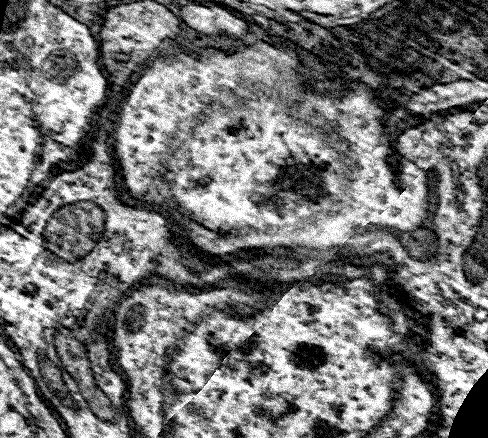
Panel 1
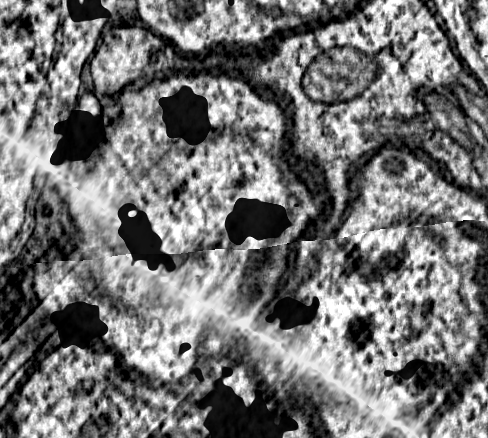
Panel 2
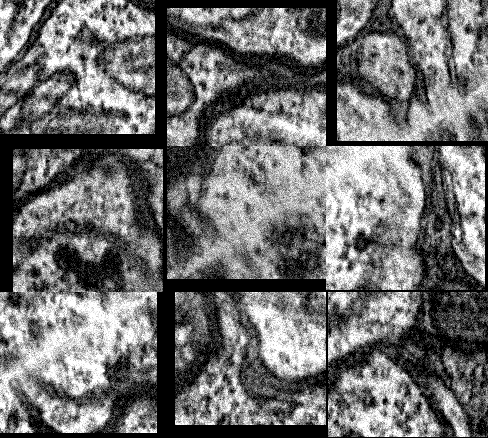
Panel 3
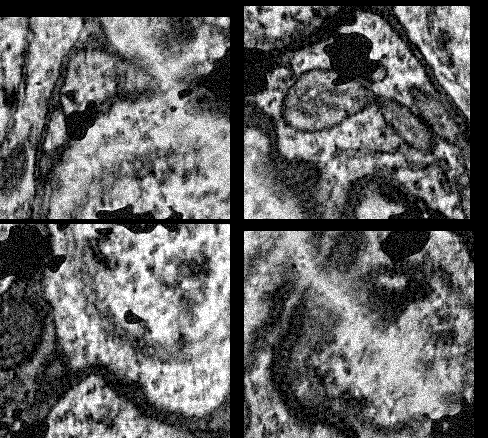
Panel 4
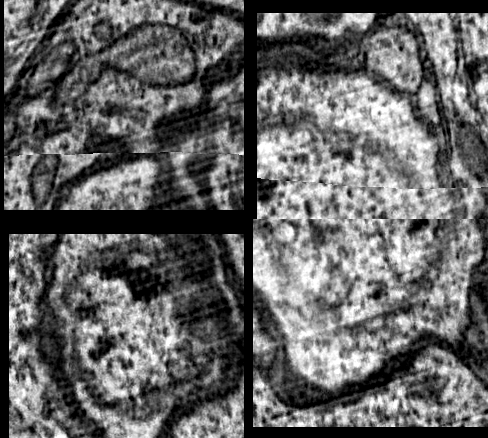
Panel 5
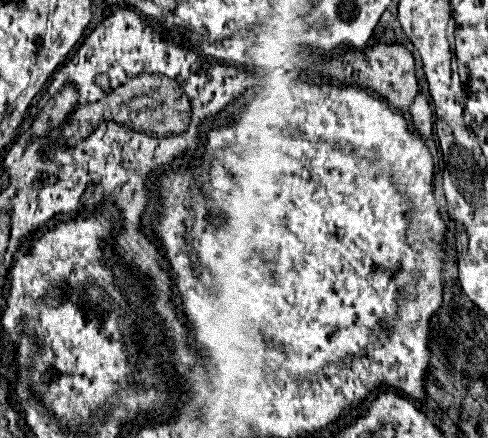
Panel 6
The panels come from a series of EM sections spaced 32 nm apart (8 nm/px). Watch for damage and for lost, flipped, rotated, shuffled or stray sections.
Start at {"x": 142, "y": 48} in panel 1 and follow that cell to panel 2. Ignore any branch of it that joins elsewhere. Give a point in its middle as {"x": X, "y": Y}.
{"x": 126, "y": 55}

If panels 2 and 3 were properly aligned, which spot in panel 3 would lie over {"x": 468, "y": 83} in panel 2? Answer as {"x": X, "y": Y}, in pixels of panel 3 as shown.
{"x": 17, "y": 70}

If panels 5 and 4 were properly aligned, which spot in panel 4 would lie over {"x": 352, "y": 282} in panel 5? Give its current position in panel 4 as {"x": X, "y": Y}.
{"x": 169, "y": 316}

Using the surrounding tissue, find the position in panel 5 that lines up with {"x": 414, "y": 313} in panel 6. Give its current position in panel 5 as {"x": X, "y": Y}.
{"x": 458, "y": 269}

